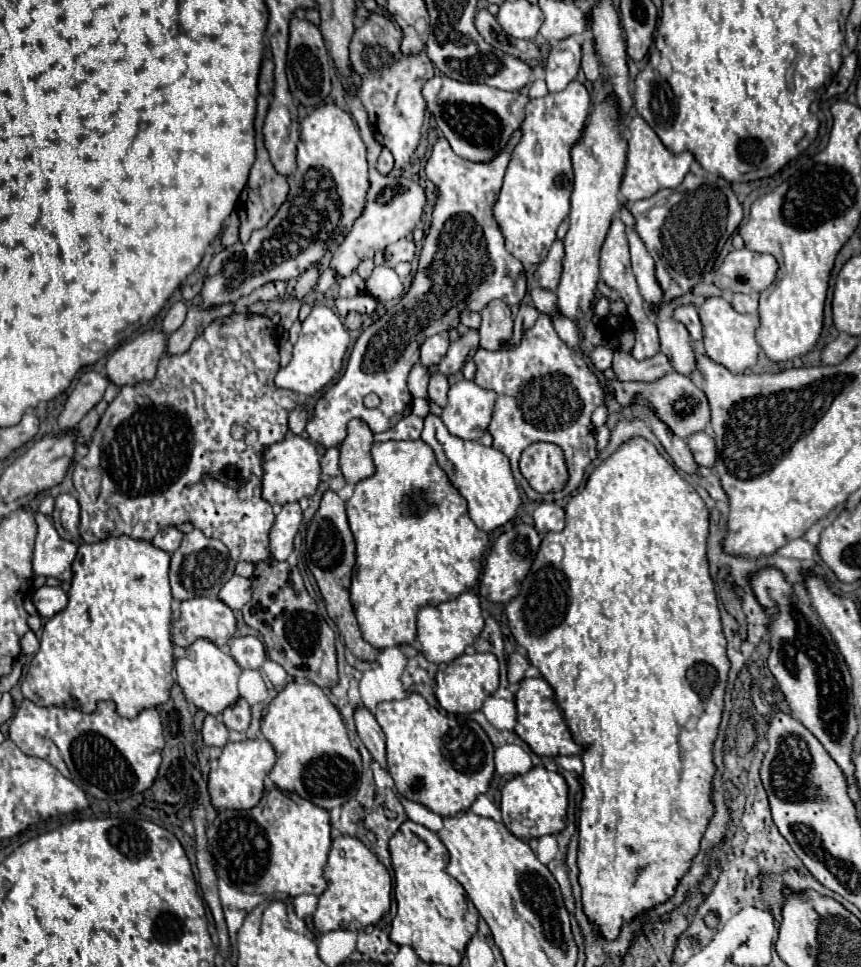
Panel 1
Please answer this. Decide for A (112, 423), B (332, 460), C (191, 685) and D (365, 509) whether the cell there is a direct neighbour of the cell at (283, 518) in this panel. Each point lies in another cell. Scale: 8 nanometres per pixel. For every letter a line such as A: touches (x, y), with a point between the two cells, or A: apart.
A: touches (269, 532)
B: apart
C: apart
D: apart

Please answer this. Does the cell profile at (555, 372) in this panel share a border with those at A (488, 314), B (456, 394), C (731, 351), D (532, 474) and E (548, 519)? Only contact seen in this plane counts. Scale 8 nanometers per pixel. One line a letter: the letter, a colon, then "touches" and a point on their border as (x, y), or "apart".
A: touches (488, 350)
B: touches (494, 402)
C: apart
D: touches (562, 457)
E: touches (544, 501)

